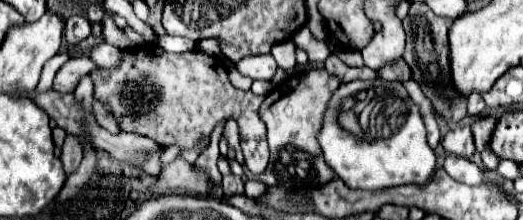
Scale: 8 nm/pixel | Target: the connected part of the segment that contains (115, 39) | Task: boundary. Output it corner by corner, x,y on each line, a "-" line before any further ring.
109,16
104,17
102,20
102,25
102,34
106,40
106,43
122,51
129,50
131,48
130,42
126,39
127,37

